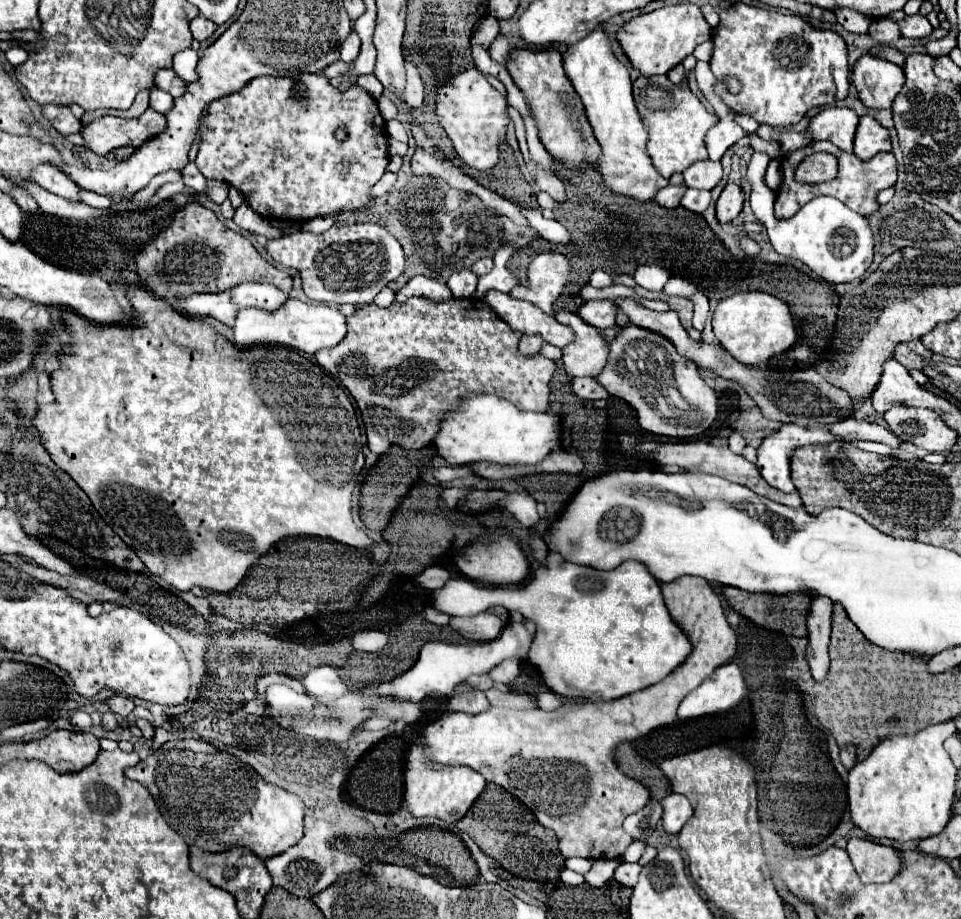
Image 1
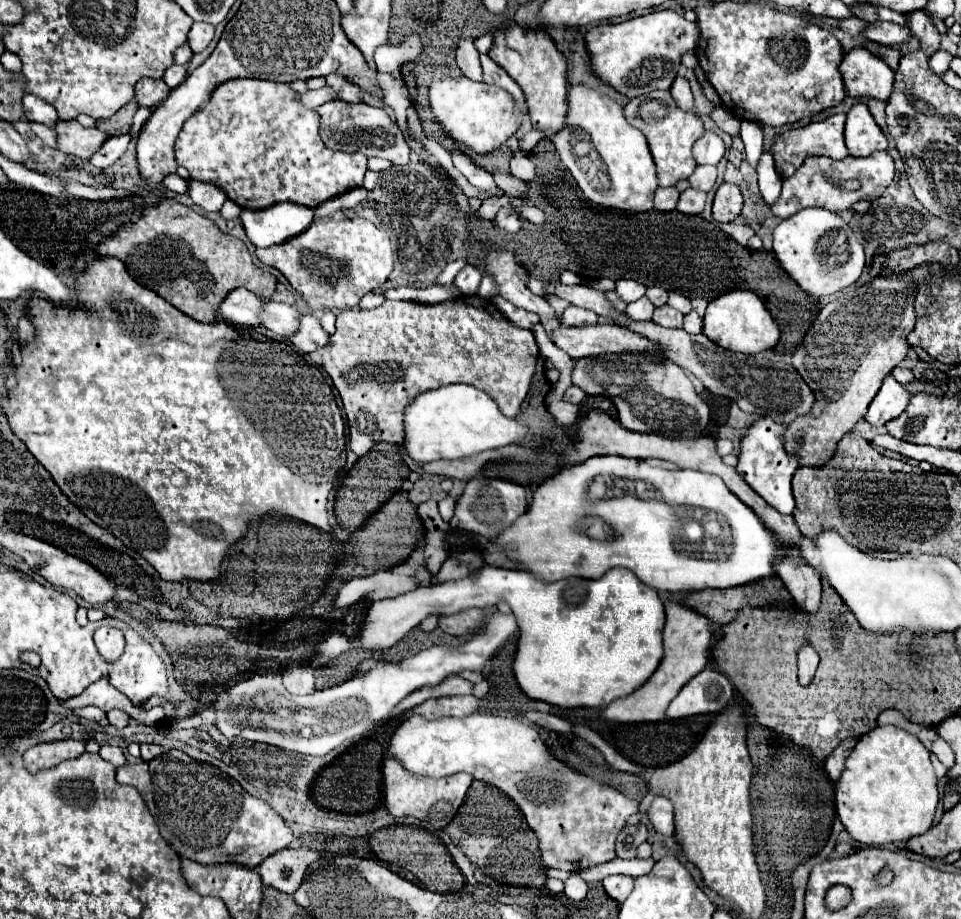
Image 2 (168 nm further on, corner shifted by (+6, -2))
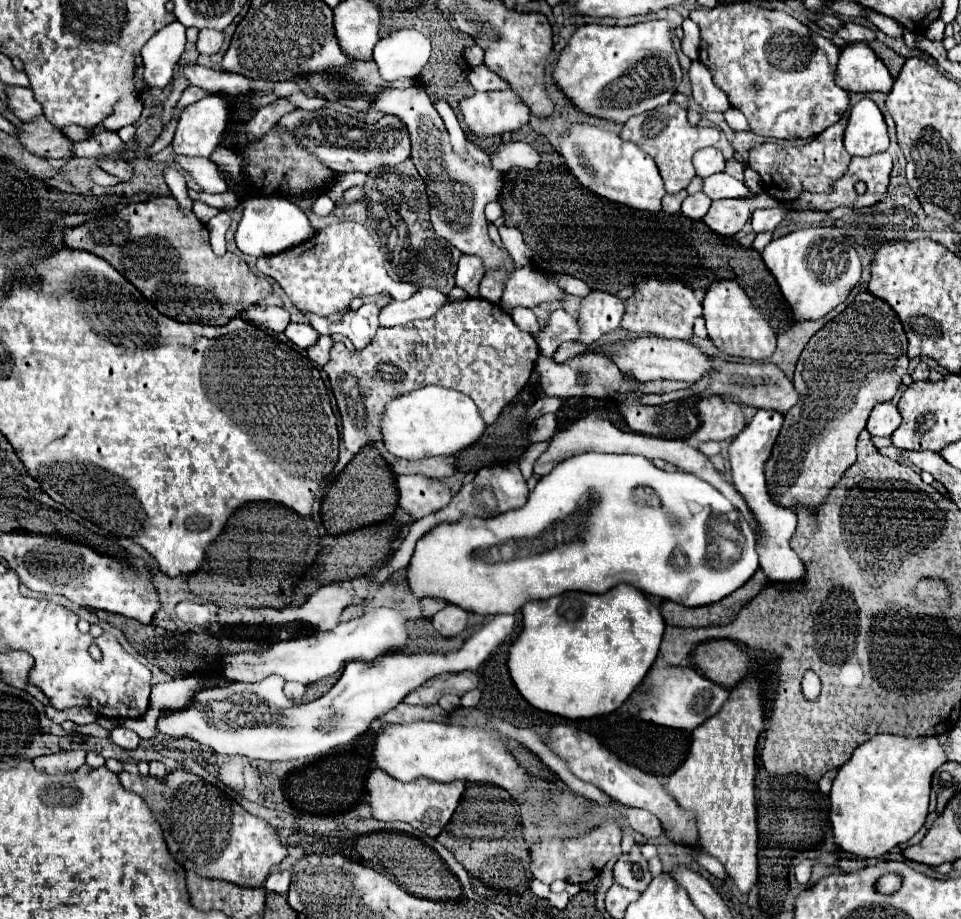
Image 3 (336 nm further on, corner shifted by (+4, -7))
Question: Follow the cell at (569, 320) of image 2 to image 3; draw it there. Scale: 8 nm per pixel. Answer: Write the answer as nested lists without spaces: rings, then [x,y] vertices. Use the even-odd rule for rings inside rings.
[[[554,310],[546,318],[546,326],[540,328],[540,332],[536,334],[536,342],[540,352],[550,358],[562,342],[574,342],[578,340],[578,336],[580,336],[580,328],[576,320],[564,310]]]

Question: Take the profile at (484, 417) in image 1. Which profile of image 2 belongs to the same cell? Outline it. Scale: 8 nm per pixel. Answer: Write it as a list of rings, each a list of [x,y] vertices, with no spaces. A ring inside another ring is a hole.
[[[446,385],[438,391],[418,395],[404,413],[406,451],[418,463],[440,459],[462,459],[488,449],[522,445],[528,441],[530,427],[518,419],[504,417],[496,401],[472,385]]]

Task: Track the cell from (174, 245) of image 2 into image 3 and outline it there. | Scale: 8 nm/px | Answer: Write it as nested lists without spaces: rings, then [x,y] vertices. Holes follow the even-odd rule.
[[[172,196],[130,202],[120,212],[66,228],[62,236],[66,246],[104,258],[122,272],[160,314],[178,322],[224,326],[248,306],[272,294],[272,284],[252,274],[248,264],[236,254],[226,252],[218,258],[210,248],[208,228],[194,212],[184,214]]]

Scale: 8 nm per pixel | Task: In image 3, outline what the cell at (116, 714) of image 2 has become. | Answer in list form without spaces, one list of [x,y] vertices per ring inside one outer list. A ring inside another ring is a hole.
[[[124,726],[114,728],[112,734],[110,734],[110,738],[112,738],[114,744],[118,744],[118,746],[124,748],[124,750],[136,750],[138,744],[140,744],[138,734],[132,732],[132,730],[128,730],[128,728],[124,728]]]

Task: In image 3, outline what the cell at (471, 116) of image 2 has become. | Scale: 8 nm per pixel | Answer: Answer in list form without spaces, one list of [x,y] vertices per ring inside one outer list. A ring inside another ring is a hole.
[[[514,90],[478,92],[460,102],[466,126],[478,136],[500,136],[528,124],[530,110]]]

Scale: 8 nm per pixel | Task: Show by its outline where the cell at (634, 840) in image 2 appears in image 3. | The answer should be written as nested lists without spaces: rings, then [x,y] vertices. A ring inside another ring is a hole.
[[[634,844],[632,852],[622,854],[614,864],[614,882],[636,892],[644,892],[652,880],[648,862],[640,854],[640,844]]]

